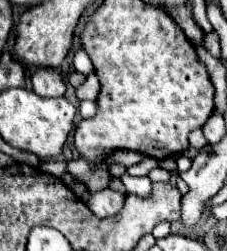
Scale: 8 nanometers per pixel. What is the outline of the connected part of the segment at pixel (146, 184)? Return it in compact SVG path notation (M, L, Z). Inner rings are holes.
M123 173L119 179L123 181L123 185L127 187L129 193L135 193L139 197L149 195L149 191L151 191L151 179L149 177L131 177L131 175Z

